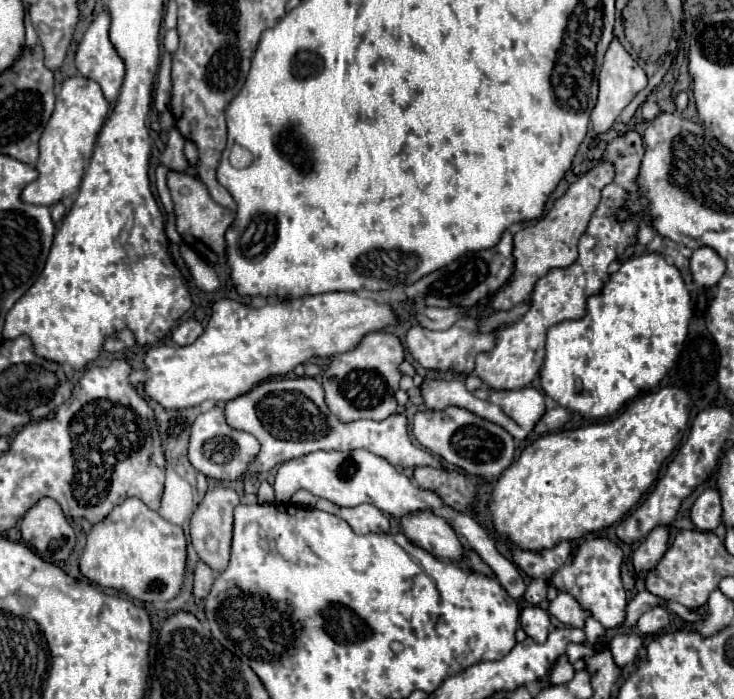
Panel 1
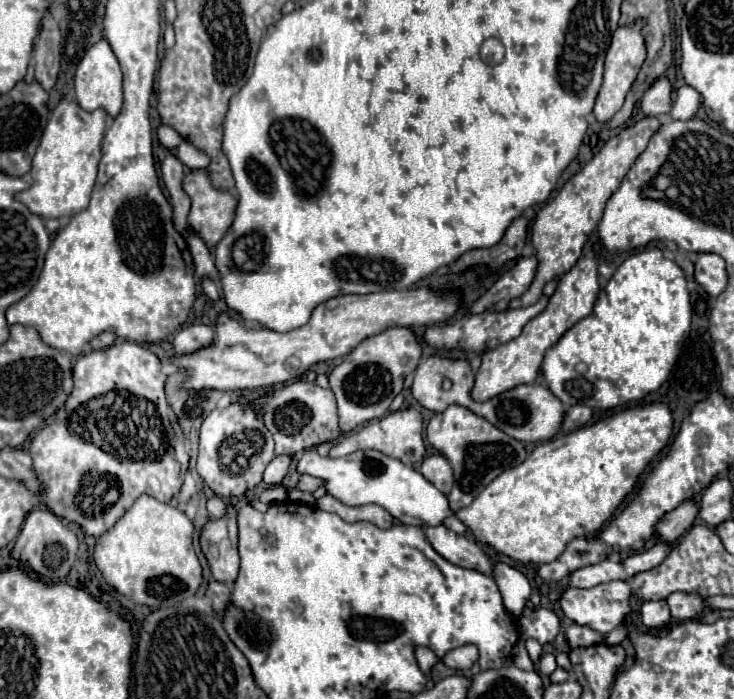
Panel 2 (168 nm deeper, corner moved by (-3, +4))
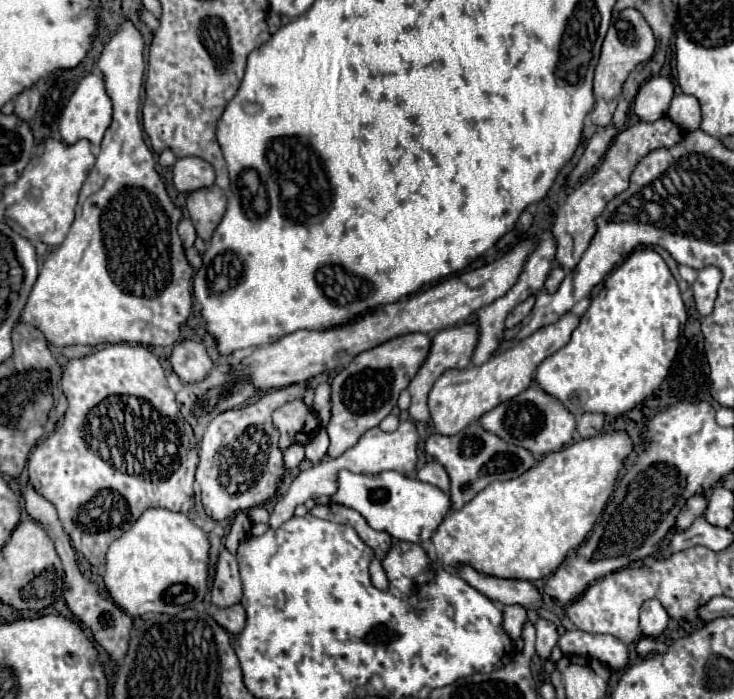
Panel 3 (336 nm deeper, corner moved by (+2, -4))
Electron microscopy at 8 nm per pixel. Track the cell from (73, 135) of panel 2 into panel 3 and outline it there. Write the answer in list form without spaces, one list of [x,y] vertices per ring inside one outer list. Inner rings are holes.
[[[45,140],[43,154],[31,158],[19,180],[3,188],[5,218],[17,222],[25,230],[27,240],[43,242],[49,250],[59,248],[75,218],[77,196],[93,164],[95,156],[87,140],[79,140],[73,146],[67,146],[61,140]]]

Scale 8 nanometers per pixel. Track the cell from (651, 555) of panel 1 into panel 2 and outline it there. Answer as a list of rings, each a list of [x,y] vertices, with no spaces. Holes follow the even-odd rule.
[[[686,500],[682,502],[676,510],[664,514],[664,518],[660,518],[660,522],[656,522],[656,540],[658,542],[666,542],[666,544],[674,544],[694,522],[694,518],[698,516],[698,504]]]

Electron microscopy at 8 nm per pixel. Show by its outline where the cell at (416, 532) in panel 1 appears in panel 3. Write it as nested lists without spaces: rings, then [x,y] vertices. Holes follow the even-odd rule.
[[[459,566],[457,572],[475,590],[479,590],[487,598],[499,602],[501,606],[519,604],[523,608],[539,608],[543,604],[543,596],[533,582],[527,582],[527,580],[499,580],[499,578],[493,578],[493,576],[479,574],[471,566]]]

